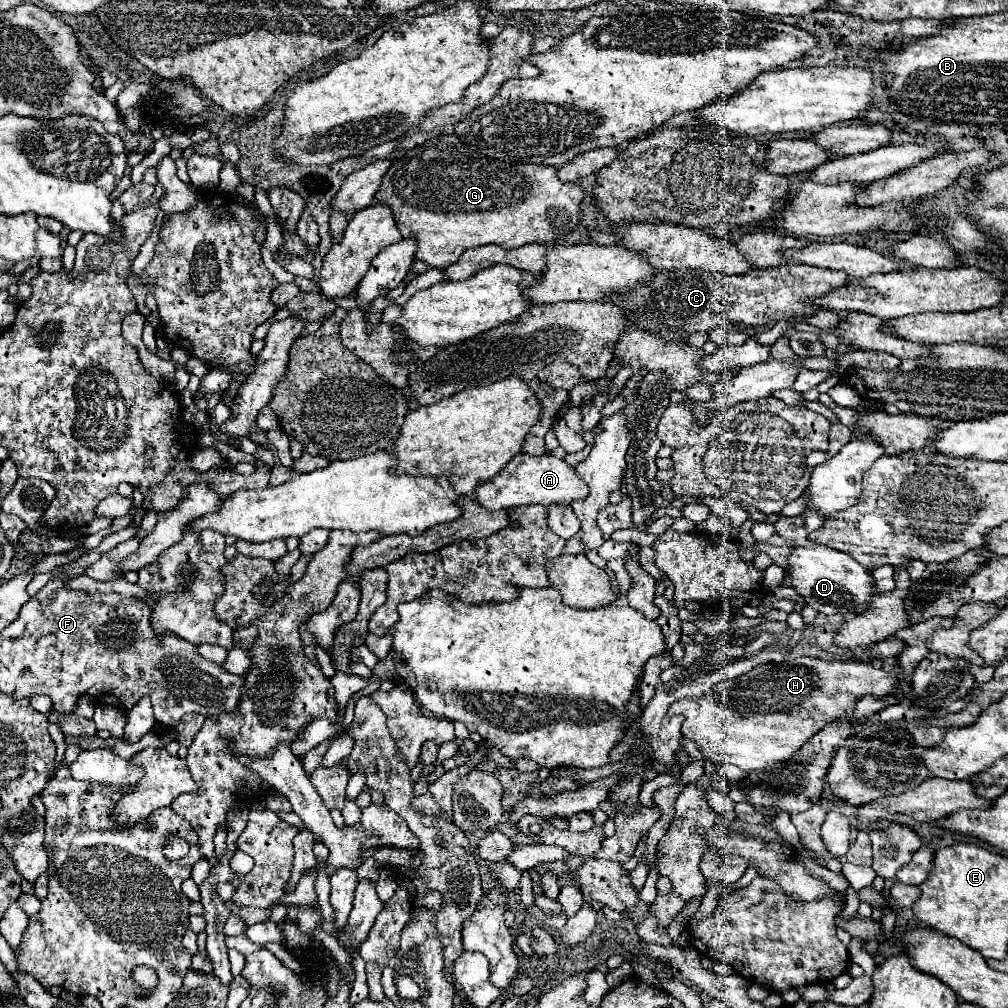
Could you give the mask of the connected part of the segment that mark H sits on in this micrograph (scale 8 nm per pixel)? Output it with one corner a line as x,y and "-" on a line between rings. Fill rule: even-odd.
788,658
780,664
764,664
754,670
740,674
734,680
722,680
716,684
716,690
698,698
684,698
674,702
668,708
668,714
682,714
686,720
682,724
682,736
696,742
702,756
712,762
728,762
746,772
752,770
772,770
784,762
784,758
792,758
796,750
812,736
820,726
832,722
846,714
846,708
856,704
864,694
886,696
894,694
896,680
886,676
884,670
874,668
872,664
856,664
856,662
826,662
816,658

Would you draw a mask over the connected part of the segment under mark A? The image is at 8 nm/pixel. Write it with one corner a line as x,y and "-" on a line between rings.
516,454
508,466
504,466
494,478
486,482
478,482
476,486
476,500
486,510
508,510
512,506
526,506
526,504
570,504
576,498
588,496
588,486
576,478
572,466
564,460
554,458
552,454
544,456
530,456
530,454

